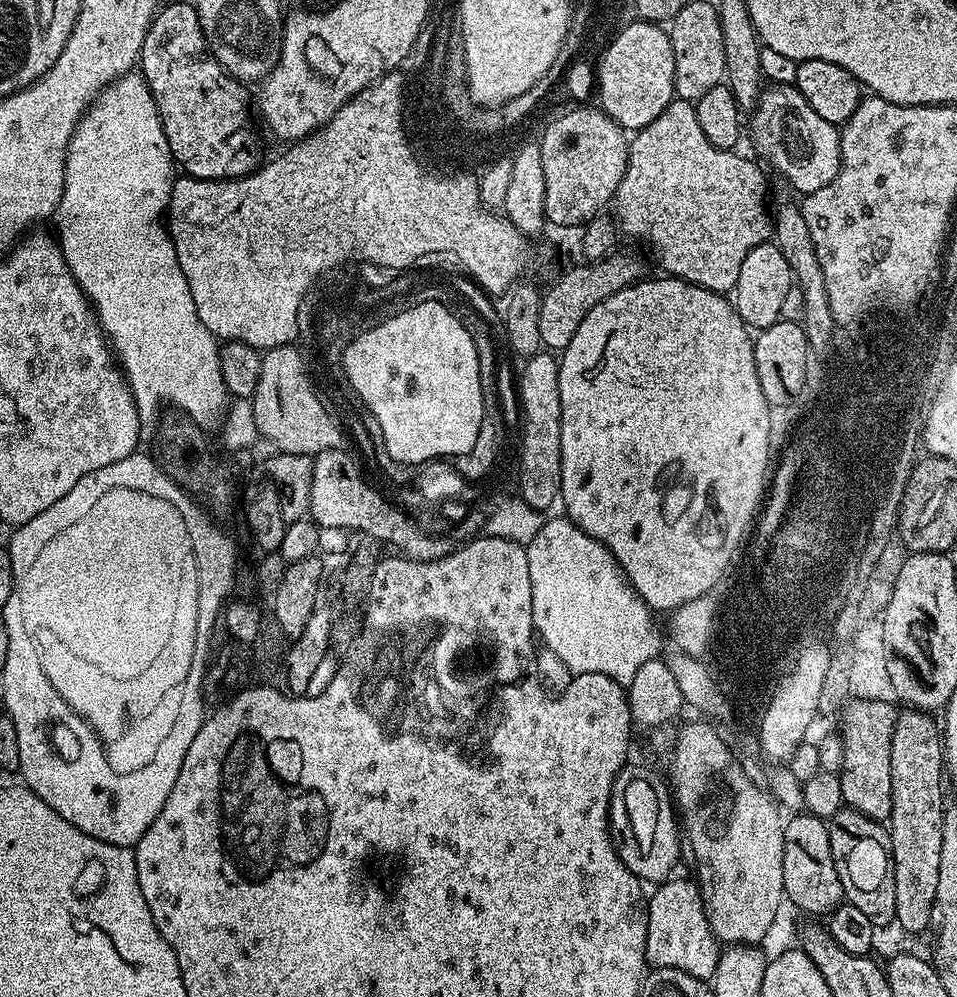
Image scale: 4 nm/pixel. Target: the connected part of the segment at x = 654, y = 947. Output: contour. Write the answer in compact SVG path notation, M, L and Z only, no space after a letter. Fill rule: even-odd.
M670 878L646 902L648 910L645 963L652 968L682 970L699 980L711 981L722 951L709 926L700 887L691 879Z

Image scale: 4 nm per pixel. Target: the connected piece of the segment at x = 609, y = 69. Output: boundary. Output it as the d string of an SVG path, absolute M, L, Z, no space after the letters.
M636 18L634 26L625 31L624 36L613 45L608 57L604 60L603 66L603 104L607 105L610 111L610 119L625 130L639 130L650 126L662 110L671 104L676 96L676 87L674 86L674 46L672 37L667 31L664 32L659 23Z

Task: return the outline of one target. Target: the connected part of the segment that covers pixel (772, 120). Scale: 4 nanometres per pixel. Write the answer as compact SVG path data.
M772 84L761 91L755 108L751 109L752 140L760 151L761 161L769 160L780 176L785 176L797 193L822 190L840 169L840 128L818 118L810 110L810 102L791 84Z

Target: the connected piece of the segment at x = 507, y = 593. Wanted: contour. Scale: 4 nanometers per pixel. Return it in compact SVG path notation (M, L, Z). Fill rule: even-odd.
M485 534L461 544L464 544L461 548L460 545L453 547L452 551L437 560L409 560L407 556L399 554L377 559L372 584L366 593L366 602L372 606L372 620L380 620L380 624L400 624L404 616L412 616L412 620L416 620L416 616L440 616L440 620L460 620L460 624L476 624L476 628L480 628L480 632L484 632L484 636L488 636L488 640L496 644L496 656L500 656L500 662L508 660L512 664L500 666L500 672L510 674L510 681L516 682L524 672L528 635L533 635L534 632L528 549L518 542Z

